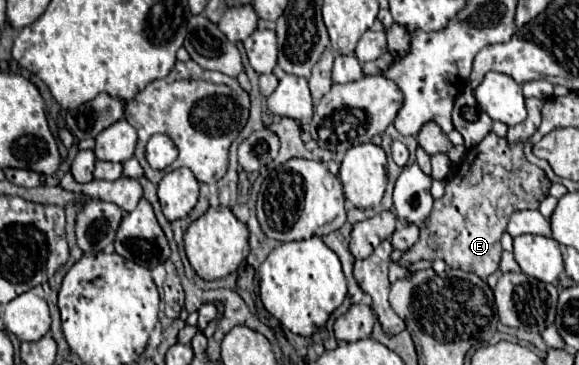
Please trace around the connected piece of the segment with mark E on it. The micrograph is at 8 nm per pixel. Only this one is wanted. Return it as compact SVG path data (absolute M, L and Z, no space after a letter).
M490 132L478 146L466 152L458 174L446 184L444 198L434 202L430 218L422 224L420 240L400 258L400 264L408 266L410 262L428 260L428 256L432 256L444 260L450 268L474 272L486 280L498 270L502 254L500 236L506 232L510 214L518 208L538 208L548 196L550 186L552 182L546 178L544 170L526 162L520 142L508 142Z

